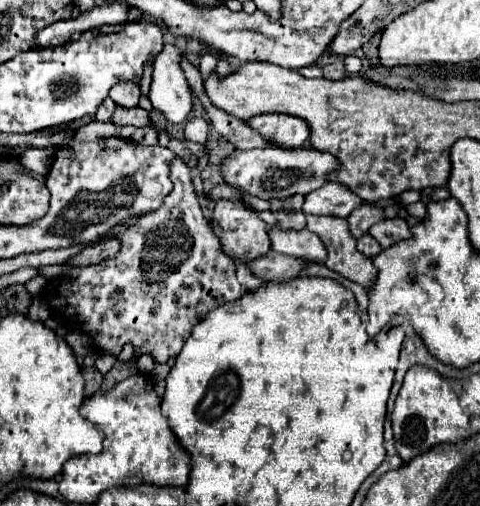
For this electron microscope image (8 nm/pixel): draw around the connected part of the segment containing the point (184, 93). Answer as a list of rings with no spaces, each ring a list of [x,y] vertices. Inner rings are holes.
[[[165,44],[153,64],[149,100],[173,124],[187,120],[191,112],[191,88],[181,70],[181,54],[175,44]]]

